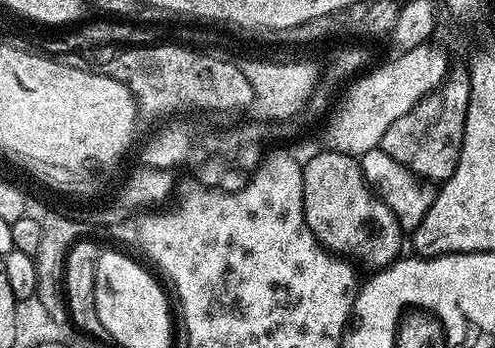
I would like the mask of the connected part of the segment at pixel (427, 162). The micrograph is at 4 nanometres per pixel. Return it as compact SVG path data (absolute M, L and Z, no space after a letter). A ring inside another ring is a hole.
M423 98L421 105L414 106L401 120L393 120L385 132L381 149L397 164L409 168L424 180L442 184L457 168L463 143L463 114L467 111L466 101L450 102L447 98Z

